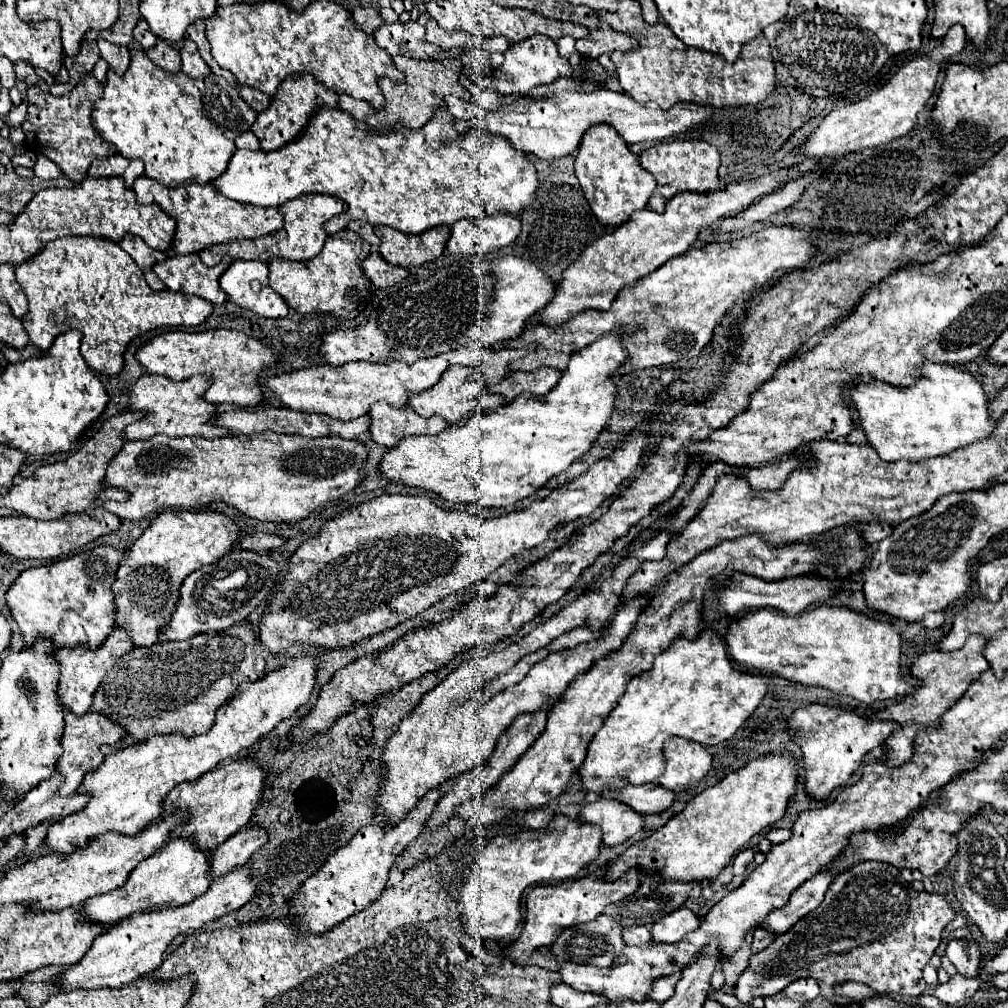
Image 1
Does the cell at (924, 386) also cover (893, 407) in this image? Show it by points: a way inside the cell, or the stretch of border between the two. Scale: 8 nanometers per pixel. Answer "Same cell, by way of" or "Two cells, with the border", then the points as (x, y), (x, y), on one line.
Same cell, by way of (910, 401)

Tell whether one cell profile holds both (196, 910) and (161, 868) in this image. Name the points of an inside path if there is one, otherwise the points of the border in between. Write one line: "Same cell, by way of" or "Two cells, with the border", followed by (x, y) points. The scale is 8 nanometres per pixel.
Two cells, with the border (131, 917), (131, 915), (144, 913), (145, 911), (156, 911), (169, 907), (188, 905), (199, 895), (207, 892), (207, 889), (211, 886), (212, 879)

